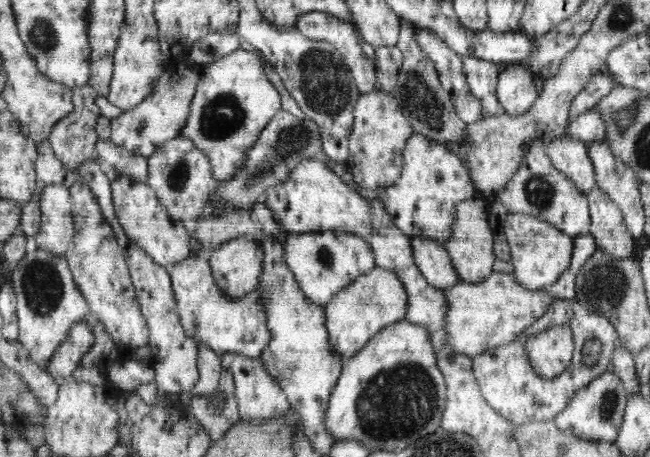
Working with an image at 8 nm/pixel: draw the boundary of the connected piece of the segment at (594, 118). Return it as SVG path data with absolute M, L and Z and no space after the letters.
M598 106L591 107L572 120L570 137L582 143L606 141L606 120L602 119Z

